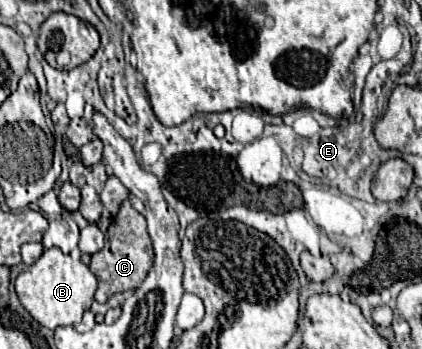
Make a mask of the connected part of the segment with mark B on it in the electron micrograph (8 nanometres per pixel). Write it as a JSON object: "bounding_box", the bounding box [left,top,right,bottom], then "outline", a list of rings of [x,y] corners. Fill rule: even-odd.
{"bounding_box":[16,248,96,330],"outline":[[[48,248],[42,256],[16,278],[16,294],[22,306],[30,312],[30,316],[42,326],[54,330],[58,326],[74,326],[82,320],[82,314],[90,310],[96,292],[96,276],[81,260],[81,252],[77,248],[70,254],[64,254],[58,248]]]}

